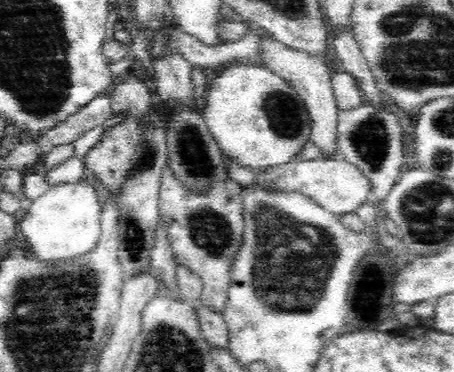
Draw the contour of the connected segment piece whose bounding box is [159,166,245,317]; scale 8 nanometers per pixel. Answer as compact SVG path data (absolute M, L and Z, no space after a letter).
M169 166L164 170L162 176L162 186L160 186L160 211L165 224L169 227L170 243L174 249L174 257L179 265L186 265L192 269L202 281L202 292L199 296L201 304L208 310L224 317L226 312L226 304L228 304L228 290L232 284L232 268L236 262L236 256L242 248L244 242L245 224L244 224L244 197L242 190L244 186L235 180L228 182L218 182L208 194L204 196L196 196L190 194L177 180L173 177Z

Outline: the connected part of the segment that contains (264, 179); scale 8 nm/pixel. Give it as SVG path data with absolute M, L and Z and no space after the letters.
M320 157L315 161L296 160L260 172L254 172L254 180L251 188L257 190L269 190L269 192L295 192L309 200L313 200L318 206L332 214L348 214L371 198L371 182L354 165L342 160L342 158L326 159Z

